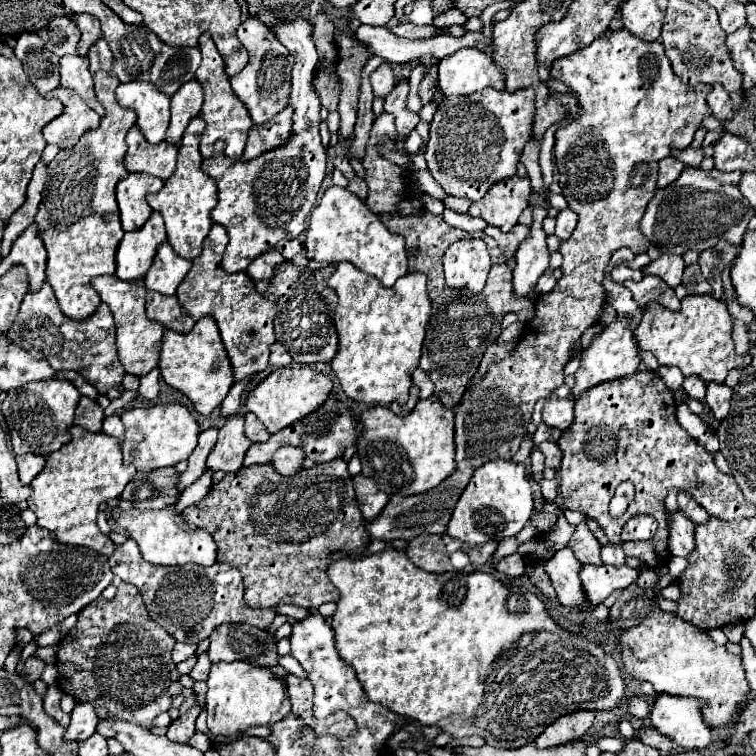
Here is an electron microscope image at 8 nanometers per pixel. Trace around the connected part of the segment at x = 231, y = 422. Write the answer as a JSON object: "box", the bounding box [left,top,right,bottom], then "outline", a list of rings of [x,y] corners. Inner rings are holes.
{"box":[206,415,252,473],"outline":[[[242,415],[228,417],[226,425],[220,429],[216,447],[208,455],[206,467],[210,471],[234,473],[234,471],[242,469],[244,455],[246,455],[248,447],[252,445],[252,441],[244,435],[242,429],[244,429],[244,417]]]}

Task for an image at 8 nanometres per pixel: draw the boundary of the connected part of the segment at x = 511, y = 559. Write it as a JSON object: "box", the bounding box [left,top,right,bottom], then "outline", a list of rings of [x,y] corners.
{"box":[496,553,526,577],"outline":[[[514,553],[514,555],[508,555],[502,561],[498,561],[496,569],[500,573],[508,575],[508,577],[520,577],[524,573],[524,569],[526,569],[526,563],[524,563],[524,559],[518,553]]]}

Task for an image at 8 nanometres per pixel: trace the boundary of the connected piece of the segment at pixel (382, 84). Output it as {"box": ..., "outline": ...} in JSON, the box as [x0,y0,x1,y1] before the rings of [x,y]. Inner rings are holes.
{"box":[370,63,394,99],"outline":[[[382,63],[376,71],[372,71],[370,73],[370,83],[372,83],[374,95],[384,99],[394,89],[394,73],[392,73],[390,65]]]}

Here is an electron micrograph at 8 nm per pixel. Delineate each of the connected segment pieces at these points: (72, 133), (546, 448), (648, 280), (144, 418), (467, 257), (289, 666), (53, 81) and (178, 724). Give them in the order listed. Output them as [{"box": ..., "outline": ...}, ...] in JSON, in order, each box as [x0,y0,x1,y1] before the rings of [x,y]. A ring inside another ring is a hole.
[{"box":[44,91,100,149],"outline":[[[74,91],[64,99],[64,115],[44,127],[44,139],[60,149],[70,149],[86,133],[100,125],[100,117]]]},{"box":[538,443,562,469],"outline":[[[542,443],[538,445],[538,449],[544,453],[546,457],[546,467],[552,467],[552,469],[558,469],[560,467],[560,461],[562,461],[562,451],[556,443]]]},{"box":[624,275,680,311],"outline":[[[644,275],[644,279],[640,283],[636,281],[628,281],[624,283],[624,287],[628,287],[634,295],[634,301],[644,307],[650,301],[656,301],[672,311],[680,309],[680,299],[674,295],[674,289],[668,287],[660,277],[656,275]]]},{"box":[121,403,198,471],"outline":[[[178,403],[154,405],[148,409],[128,409],[121,416],[126,427],[124,439],[124,465],[134,465],[138,471],[154,471],[160,467],[172,467],[178,461],[188,459],[198,443],[198,423],[190,411]]]},{"box":[444,238,491,293],"outline":[[[480,238],[456,241],[444,253],[444,273],[450,287],[468,287],[480,293],[491,267],[487,246]]]},{"box":[278,655,306,677],"outline":[[[286,655],[286,657],[280,657],[280,661],[278,661],[278,665],[282,665],[286,671],[290,671],[290,673],[294,673],[296,677],[306,677],[304,675],[304,669],[300,667],[300,663],[292,657],[292,655]]]},{"box":[14,33,60,97],"outline":[[[36,33],[20,35],[14,53],[42,97],[60,85],[60,57],[48,51]]]},{"box":[166,703,202,743],"outline":[[[196,703],[190,711],[182,713],[182,717],[173,721],[172,725],[170,725],[170,729],[168,729],[166,733],[168,739],[174,739],[176,743],[188,743],[188,739],[190,739],[196,731],[196,717],[200,715],[200,711],[202,711],[202,705]]]}]

